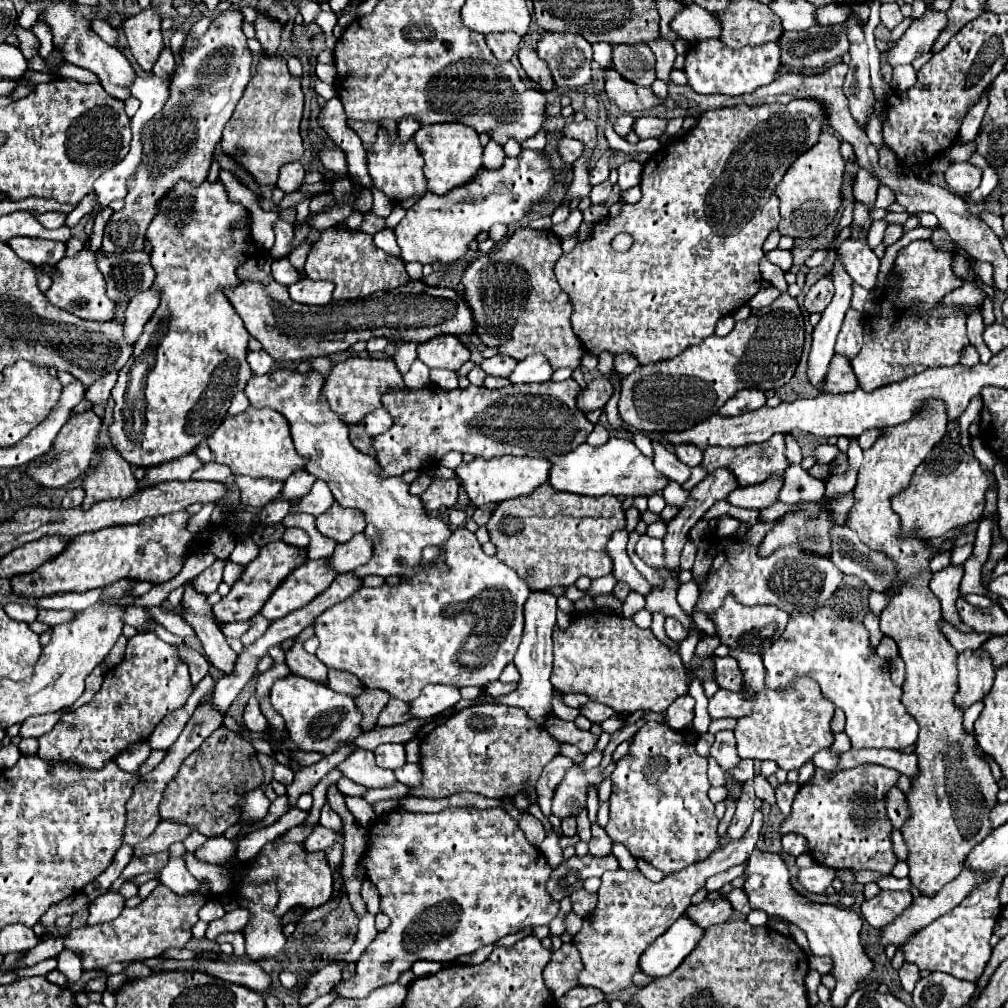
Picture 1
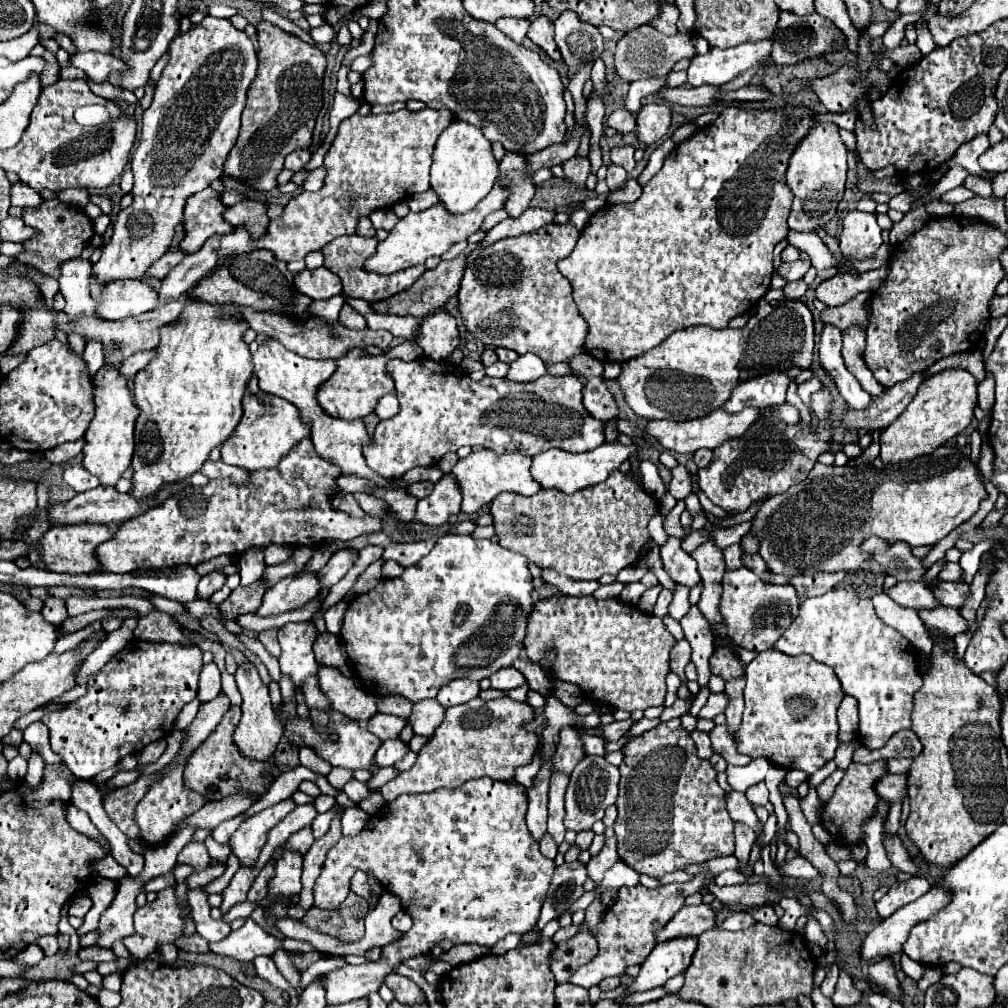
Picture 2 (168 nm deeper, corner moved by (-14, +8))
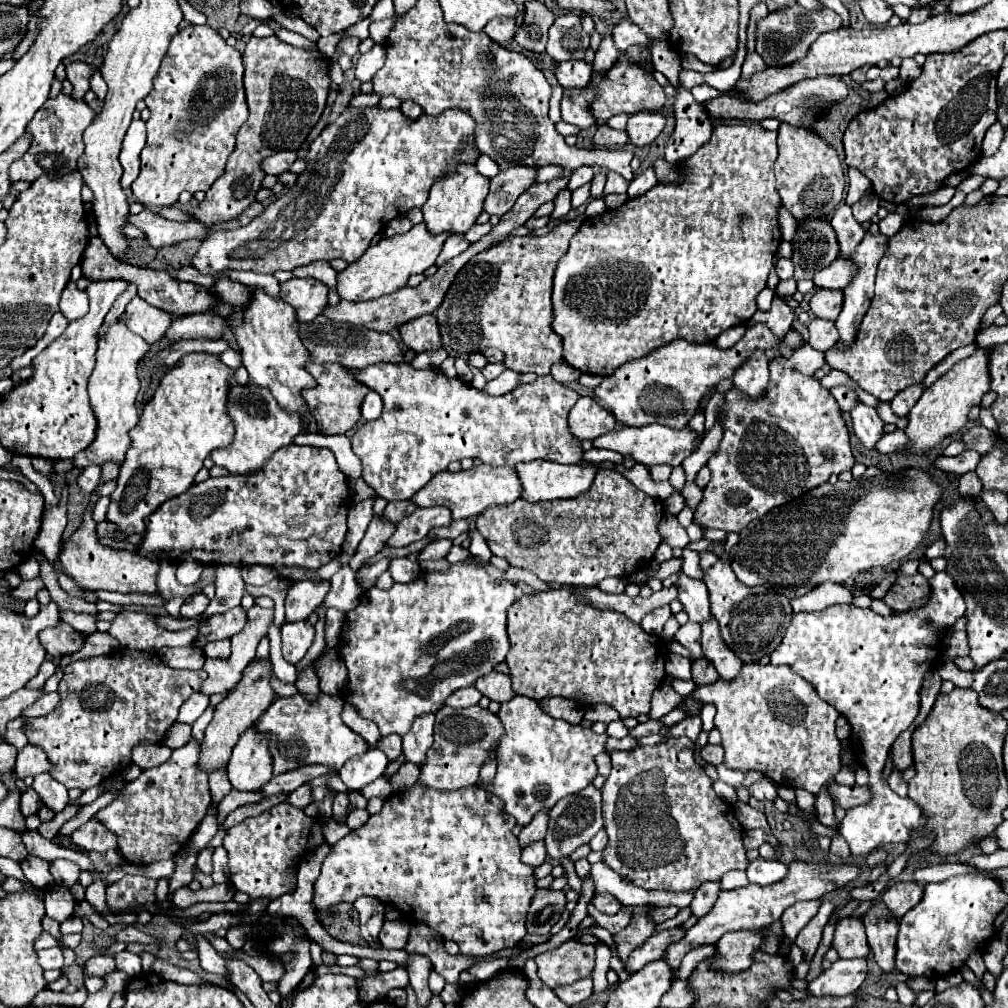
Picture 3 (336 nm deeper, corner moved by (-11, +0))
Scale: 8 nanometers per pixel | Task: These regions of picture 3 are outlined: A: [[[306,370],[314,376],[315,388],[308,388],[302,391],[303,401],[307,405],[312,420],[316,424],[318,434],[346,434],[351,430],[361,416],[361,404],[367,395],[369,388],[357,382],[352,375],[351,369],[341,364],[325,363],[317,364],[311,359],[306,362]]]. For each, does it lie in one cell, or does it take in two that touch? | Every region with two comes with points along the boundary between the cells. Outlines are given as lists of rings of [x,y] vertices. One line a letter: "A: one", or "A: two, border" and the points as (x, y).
A: one

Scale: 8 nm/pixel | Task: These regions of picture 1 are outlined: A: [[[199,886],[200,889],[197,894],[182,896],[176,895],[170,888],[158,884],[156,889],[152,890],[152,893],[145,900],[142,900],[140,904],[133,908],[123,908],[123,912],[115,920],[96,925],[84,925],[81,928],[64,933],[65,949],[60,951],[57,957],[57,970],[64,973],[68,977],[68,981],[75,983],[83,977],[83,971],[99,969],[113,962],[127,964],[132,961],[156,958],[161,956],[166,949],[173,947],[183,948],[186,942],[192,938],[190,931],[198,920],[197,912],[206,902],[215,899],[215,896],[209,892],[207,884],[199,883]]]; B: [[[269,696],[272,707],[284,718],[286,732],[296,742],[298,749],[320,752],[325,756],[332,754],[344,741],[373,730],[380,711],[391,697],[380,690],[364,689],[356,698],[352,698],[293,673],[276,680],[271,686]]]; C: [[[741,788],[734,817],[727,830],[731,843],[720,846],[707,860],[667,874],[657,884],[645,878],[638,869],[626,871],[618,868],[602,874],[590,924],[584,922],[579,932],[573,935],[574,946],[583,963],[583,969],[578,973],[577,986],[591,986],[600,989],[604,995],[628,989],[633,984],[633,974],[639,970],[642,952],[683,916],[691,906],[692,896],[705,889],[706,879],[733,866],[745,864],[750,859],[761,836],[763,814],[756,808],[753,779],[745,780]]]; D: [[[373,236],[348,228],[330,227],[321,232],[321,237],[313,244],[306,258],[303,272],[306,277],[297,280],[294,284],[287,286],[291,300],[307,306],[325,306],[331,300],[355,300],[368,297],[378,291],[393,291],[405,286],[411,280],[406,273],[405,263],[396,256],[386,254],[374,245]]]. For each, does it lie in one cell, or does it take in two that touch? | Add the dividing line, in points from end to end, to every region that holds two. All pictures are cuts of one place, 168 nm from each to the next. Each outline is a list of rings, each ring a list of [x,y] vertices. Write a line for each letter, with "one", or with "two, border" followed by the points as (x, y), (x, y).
A: two, border (65, 949), (72, 949), (81, 956), (83, 970)
B: two, border (354, 698), (355, 707), (360, 714), (359, 728), (362, 733)
C: two, border (756, 809), (745, 832), (737, 840), (731, 842)
D: two, border (306, 276), (311, 279), (327, 279), (334, 286), (331, 294), (333, 298)

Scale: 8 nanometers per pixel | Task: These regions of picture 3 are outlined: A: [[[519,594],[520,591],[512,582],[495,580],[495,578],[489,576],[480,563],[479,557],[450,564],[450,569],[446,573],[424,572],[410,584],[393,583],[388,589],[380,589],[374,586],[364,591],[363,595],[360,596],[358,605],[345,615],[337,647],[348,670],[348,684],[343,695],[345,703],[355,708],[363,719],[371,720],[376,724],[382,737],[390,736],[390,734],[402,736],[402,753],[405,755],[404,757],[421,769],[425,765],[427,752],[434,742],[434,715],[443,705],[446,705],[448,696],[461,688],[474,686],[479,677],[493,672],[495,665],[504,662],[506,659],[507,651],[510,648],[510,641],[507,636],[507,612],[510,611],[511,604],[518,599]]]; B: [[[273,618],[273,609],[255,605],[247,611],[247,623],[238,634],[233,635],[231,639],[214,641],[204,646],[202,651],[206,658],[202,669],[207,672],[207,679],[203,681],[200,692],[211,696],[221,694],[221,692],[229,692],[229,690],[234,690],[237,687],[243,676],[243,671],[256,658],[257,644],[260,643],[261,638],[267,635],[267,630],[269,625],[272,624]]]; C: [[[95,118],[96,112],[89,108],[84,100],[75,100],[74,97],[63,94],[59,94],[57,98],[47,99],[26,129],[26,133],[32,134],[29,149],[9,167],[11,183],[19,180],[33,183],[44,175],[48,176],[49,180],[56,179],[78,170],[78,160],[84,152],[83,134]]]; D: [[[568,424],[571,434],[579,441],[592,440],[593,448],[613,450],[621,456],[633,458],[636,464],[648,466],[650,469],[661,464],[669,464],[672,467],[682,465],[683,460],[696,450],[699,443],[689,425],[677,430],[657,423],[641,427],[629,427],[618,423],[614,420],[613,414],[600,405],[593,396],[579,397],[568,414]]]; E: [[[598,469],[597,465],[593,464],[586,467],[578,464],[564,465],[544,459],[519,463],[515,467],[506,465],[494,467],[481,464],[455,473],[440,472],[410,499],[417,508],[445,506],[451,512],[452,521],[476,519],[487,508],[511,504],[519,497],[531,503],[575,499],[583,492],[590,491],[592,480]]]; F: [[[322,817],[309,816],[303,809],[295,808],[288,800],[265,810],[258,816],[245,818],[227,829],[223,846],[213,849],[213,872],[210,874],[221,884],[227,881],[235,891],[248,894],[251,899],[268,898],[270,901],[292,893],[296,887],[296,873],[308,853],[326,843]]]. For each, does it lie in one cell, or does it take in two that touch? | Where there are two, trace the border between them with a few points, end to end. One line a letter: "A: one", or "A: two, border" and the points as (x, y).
A: two, border (434, 714), (420, 715), (402, 736)
B: two, border (230, 639), (228, 656), (206, 657)
C: one
D: two, border (618, 423), (610, 431), (602, 433), (592, 440)
E: two, border (514, 467), (513, 469), (520, 483), (520, 496)
F: two, border (223, 846), (227, 855), (229, 880)

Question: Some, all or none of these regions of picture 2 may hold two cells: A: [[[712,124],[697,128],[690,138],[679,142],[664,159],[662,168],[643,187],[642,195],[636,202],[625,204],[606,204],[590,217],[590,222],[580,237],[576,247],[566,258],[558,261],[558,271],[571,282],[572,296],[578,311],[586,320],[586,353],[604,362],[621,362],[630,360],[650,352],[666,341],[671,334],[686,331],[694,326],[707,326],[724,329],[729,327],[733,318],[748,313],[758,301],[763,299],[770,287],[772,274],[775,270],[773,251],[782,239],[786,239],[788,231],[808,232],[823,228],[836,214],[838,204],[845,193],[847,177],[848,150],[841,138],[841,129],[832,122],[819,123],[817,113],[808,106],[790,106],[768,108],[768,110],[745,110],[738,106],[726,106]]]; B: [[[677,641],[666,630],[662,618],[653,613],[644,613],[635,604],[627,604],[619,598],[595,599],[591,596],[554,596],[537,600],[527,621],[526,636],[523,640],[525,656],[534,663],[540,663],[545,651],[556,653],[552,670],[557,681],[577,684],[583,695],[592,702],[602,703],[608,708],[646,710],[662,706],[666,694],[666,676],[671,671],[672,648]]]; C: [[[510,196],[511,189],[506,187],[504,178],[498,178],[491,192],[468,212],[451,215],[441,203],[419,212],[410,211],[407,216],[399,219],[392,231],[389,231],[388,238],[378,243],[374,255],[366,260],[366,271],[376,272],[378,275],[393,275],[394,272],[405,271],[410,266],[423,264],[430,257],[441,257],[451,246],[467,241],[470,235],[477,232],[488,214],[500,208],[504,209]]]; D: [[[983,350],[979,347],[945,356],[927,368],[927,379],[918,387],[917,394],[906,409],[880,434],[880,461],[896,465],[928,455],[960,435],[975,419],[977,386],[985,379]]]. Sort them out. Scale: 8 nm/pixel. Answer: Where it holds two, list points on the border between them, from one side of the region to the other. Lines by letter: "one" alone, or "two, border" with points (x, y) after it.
A: two, border (818, 122), (794, 149), (785, 171), (785, 181), (793, 198), (786, 221), (790, 229)
B: one
C: one
D: two, border (927, 377), (947, 367), (960, 367), (969, 371), (979, 383)

